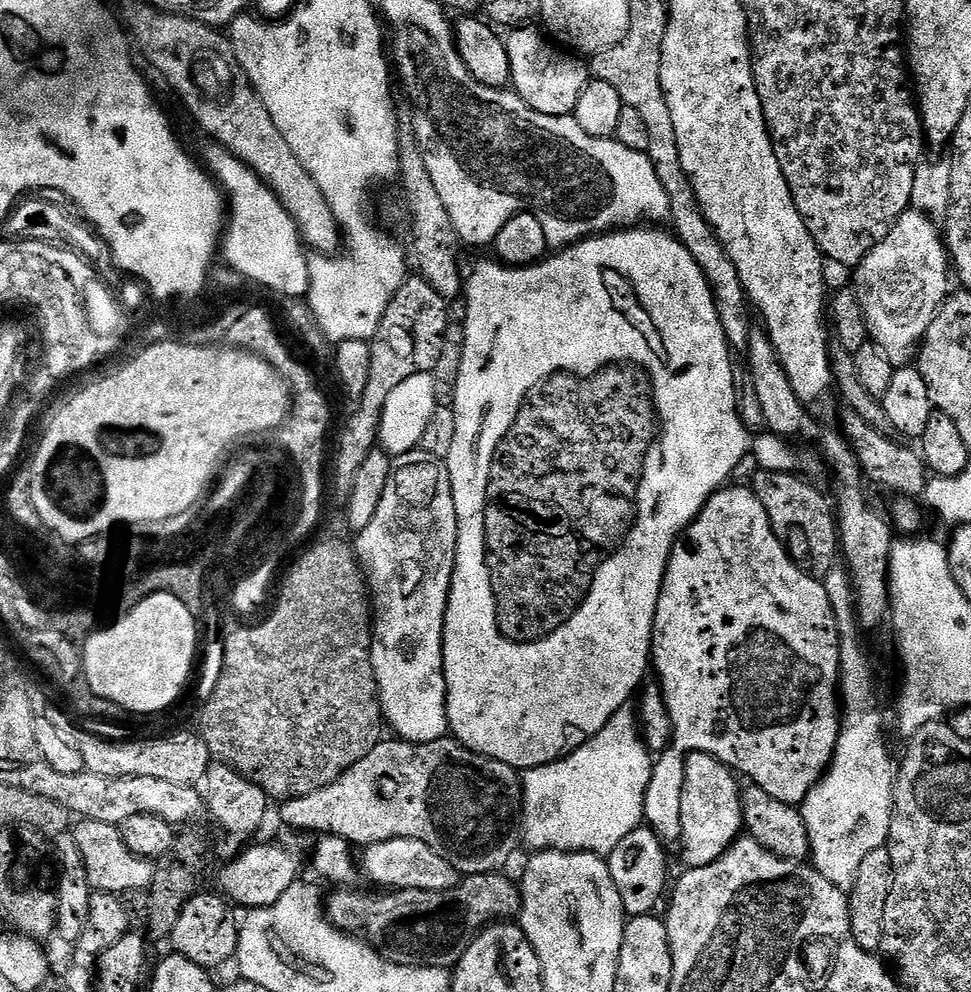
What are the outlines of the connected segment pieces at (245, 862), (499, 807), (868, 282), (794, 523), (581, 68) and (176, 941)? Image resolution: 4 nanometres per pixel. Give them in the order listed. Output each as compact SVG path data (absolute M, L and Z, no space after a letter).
M255 844L245 847L239 856L227 861L220 872L219 891L233 905L241 904L244 910L265 908L278 902L278 898L301 879L300 867L306 864L305 857L303 860L292 844Z
M399 738L391 739L381 739L380 744L374 746L374 750L370 750L370 754L366 754L366 758L354 762L354 766L346 769L334 782L330 782L321 788L315 788L314 791L306 792L302 796L285 799L281 803L284 805L280 808L281 822L288 828L297 828L300 832L316 832L315 834L320 836L337 836L353 846L367 846L378 842L386 842L387 840L397 840L398 838L410 838L418 842L426 842L426 846L430 846L430 850L434 850L442 858L446 858L446 862L450 862L450 866L454 866L459 870L461 877L486 874L487 872L500 872L507 869L504 867L511 862L516 847L521 847L522 844L524 782L521 773L517 769L511 768L506 762L498 762L494 758L486 758L482 754L470 750L455 738L445 738L434 742L426 742L425 744L411 744L409 740Z
M915 210L903 212L898 222L894 222L894 230L890 230L890 234L886 234L886 238L882 238L882 242L878 242L878 246L874 246L870 254L866 254L863 262L856 265L854 287L858 294L858 302L862 302L862 314L868 327L868 335L871 343L886 350L892 364L908 366L913 363L926 330L934 322L936 312L950 295L948 272L950 276L950 257L937 221L925 212Z
M756 470L750 481L752 493L762 502L774 534L788 551L788 557L808 576L821 582L837 567L841 555L840 530L834 504L812 484L791 472Z
M516 26L507 33L506 43L510 54L510 70L512 71L511 87L516 95L537 110L574 110L578 106L578 98L582 98L582 90L588 85L590 68L584 64L579 55L557 46L543 31L535 32L532 26Z
M201 890L188 898L182 914L178 914L178 922L170 937L171 951L175 955L209 970L220 968L235 957L241 930L238 916L236 920L232 913L233 905L223 895L213 892Z

